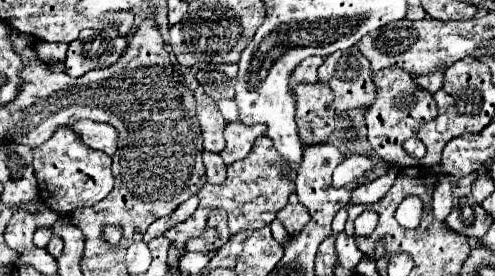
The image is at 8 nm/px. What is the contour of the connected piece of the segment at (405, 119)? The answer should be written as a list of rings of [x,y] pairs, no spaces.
[[[388,67],[388,69],[378,71],[374,75],[374,83],[376,83],[378,97],[376,97],[376,103],[366,113],[366,127],[372,133],[372,149],[388,163],[396,163],[400,167],[420,165],[418,159],[414,159],[412,155],[406,155],[402,143],[408,137],[414,137],[424,123],[436,117],[436,103],[432,95],[420,89],[414,83],[412,75],[408,75],[406,71],[398,67]]]

